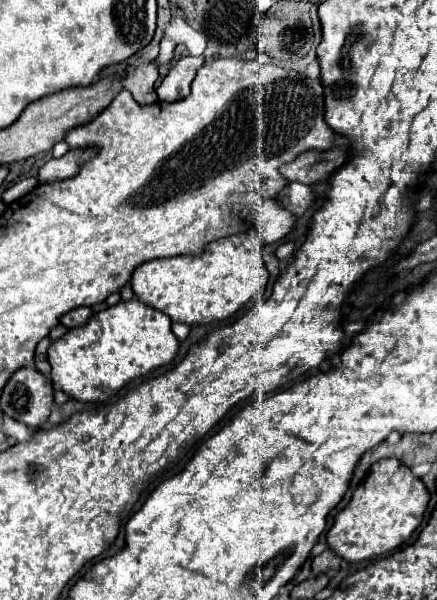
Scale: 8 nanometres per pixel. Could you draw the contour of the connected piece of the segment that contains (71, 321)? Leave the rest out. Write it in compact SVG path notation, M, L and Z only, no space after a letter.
M76 308L76 310L70 310L68 314L64 314L60 318L60 324L64 324L66 328L76 328L76 326L82 326L90 318L90 314L92 314L90 308Z

